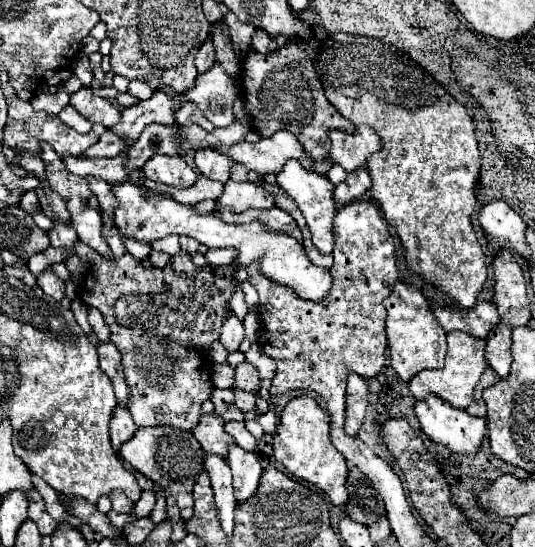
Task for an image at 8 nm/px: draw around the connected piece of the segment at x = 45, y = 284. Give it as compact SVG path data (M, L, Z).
M51 268L45 270L45 274L39 274L35 280L43 288L43 292L49 294L51 298L55 298L57 302L61 302L65 298L65 282L61 278L57 278Z

